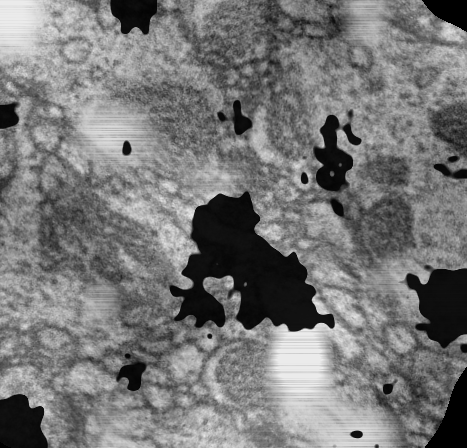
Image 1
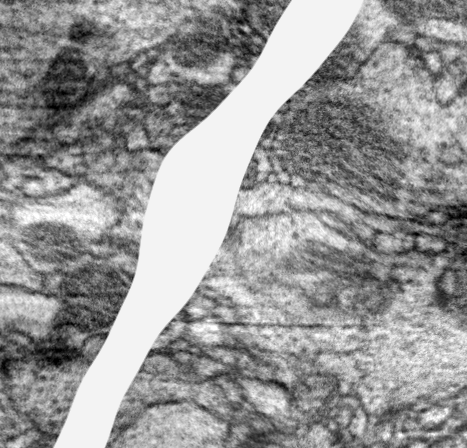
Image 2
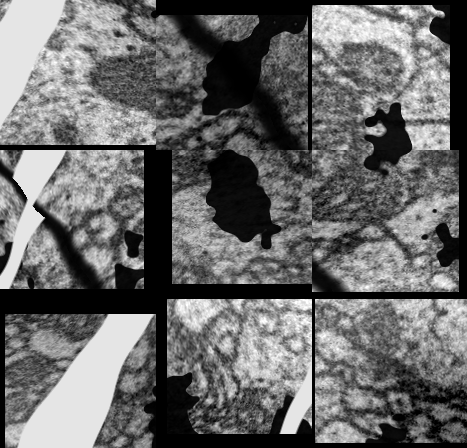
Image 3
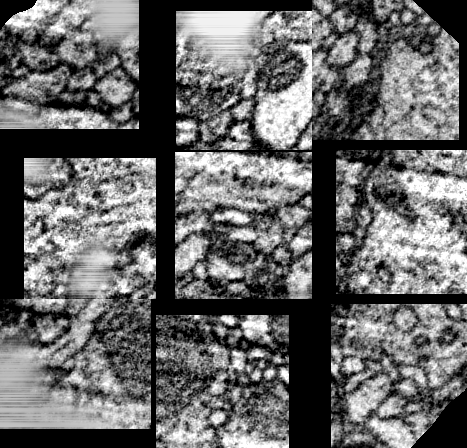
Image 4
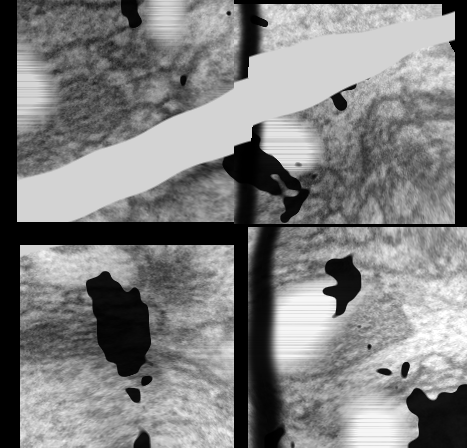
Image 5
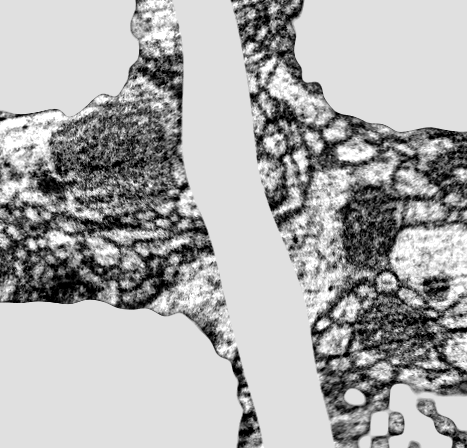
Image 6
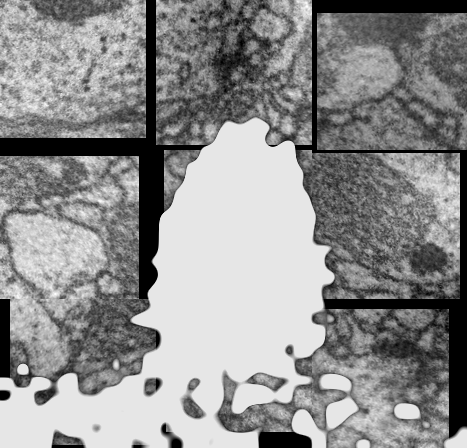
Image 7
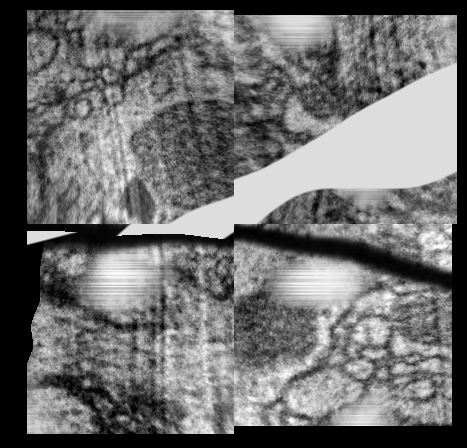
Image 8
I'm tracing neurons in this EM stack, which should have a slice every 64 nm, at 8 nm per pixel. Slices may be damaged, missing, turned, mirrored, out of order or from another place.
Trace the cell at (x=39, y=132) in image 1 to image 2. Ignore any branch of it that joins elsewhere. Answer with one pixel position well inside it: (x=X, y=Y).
(x=429, y=244)

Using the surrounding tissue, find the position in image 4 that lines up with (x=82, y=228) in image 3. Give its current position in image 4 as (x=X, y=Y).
(x=126, y=120)

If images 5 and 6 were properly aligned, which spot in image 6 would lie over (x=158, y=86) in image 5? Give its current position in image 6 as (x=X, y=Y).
(x=323, y=346)

